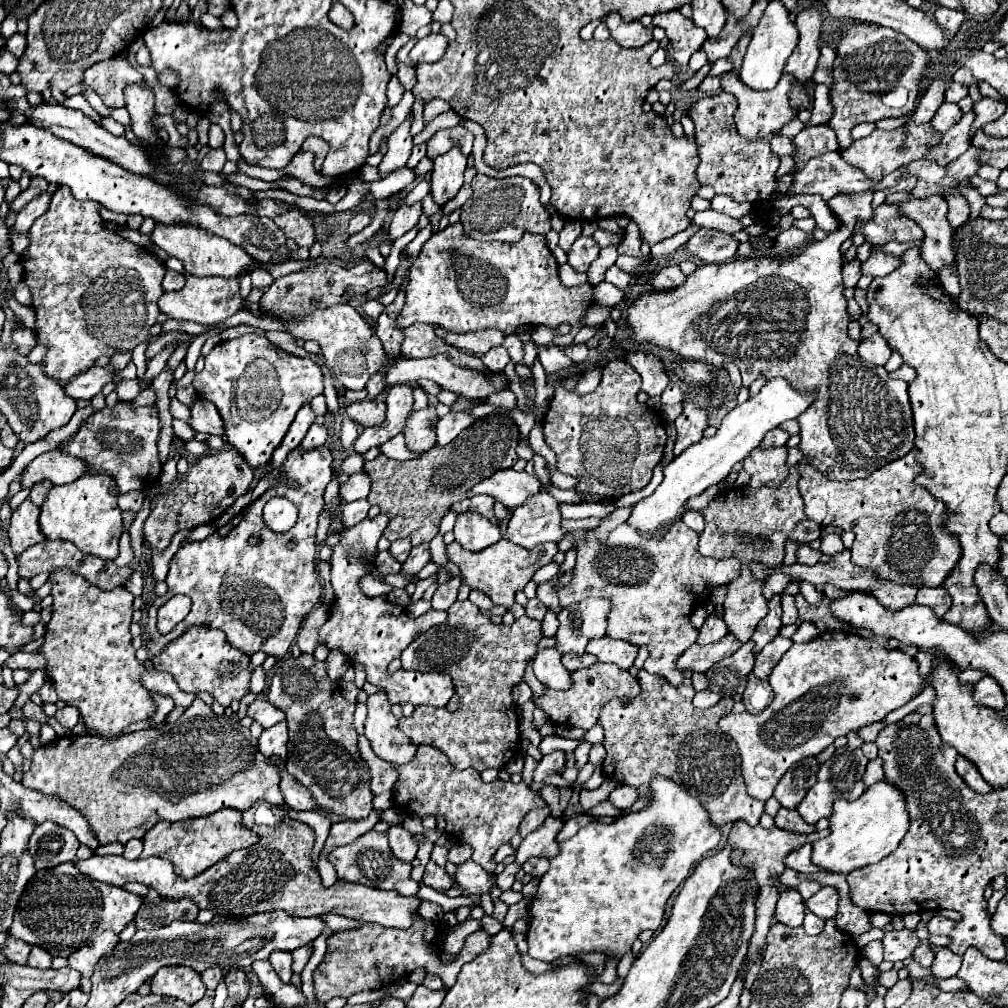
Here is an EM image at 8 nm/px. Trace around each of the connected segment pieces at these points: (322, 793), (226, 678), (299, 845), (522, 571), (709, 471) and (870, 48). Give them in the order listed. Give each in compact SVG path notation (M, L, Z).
M288 652L272 666L268 700L284 710L288 720L290 744L286 770L310 790L314 802L324 812L346 816L348 820L362 820L372 812L370 770L358 752L352 724L354 704L350 704L328 678L326 666L326 662L314 660L312 654L292 656Z
M190 626L182 636L172 640L160 654L156 654L152 664L156 670L172 674L182 692L210 692L214 700L224 708L228 708L232 700L242 700L248 694L252 676L248 668L250 656L242 650L236 650L224 638L224 632L206 626Z
M254 802L252 808L242 812L242 826L256 832L258 842L252 848L234 850L200 876L182 880L174 874L172 864L164 858L138 858L126 860L124 856L98 856L92 854L88 860L74 860L74 866L100 882L124 886L126 882L142 882L164 898L180 900L190 898L198 900L198 908L228 912L230 918L268 912L268 910L286 910L292 916L320 916L326 912L342 914L348 918L376 922L386 928L408 928L412 926L412 914L418 908L418 898L404 898L396 890L376 890L370 886L336 882L330 888L322 886L320 874L312 864L314 850L314 830L298 820L288 818L278 806L268 802Z
M454 540L452 544L446 546L446 552L448 552L448 558L450 558L454 564L460 566L460 570L462 570L460 576L466 580L466 584L468 584L470 588L478 588L478 590L486 592L486 594L492 598L494 604L504 606L504 608L510 608L510 606L514 604L514 594L516 594L518 590L522 590L522 588L530 582L532 574L534 574L540 566L552 562L554 554L558 552L558 544L556 544L556 542L554 542L554 544L552 544L552 542L546 542L546 544L538 544L538 546L532 548L532 550L524 550L522 546L516 546L516 544L508 542L508 540L498 540L496 544L488 546L486 550L470 552L470 550L464 550L464 548Z
M784 378L770 380L756 398L750 398L744 404L730 410L712 438L702 438L688 450L684 450L680 456L676 456L664 468L664 480L654 490L654 494L632 504L632 514L626 520L626 524L632 524L632 528L636 528L642 536L664 536L668 530L666 524L684 514L688 498L698 496L706 488L722 482L730 474L732 466L736 462L742 462L760 444L766 432L774 430L790 418L798 418L812 404L812 400L814 394L796 394L796 390Z
M842 20L840 40L834 58L834 84L830 102L834 114L828 126L836 132L840 152L852 144L850 130L860 122L878 122L882 118L900 118L916 108L920 84L930 64L930 54L910 42L906 36L876 24Z

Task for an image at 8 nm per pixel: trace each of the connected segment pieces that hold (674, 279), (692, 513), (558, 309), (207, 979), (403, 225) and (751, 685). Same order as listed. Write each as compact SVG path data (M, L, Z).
M666 266L666 268L660 268L654 276L652 276L652 286L656 290L668 290L668 288L676 288L684 282L684 274L678 266Z
M688 510L688 514L682 516L682 522L684 522L688 528L696 530L698 534L704 530L704 518L702 518L702 514L700 514L698 510Z
M448 224L444 230L434 232L422 246L418 260L410 268L410 282L406 288L406 306L402 308L396 324L400 328L408 328L414 322L426 322L444 326L446 330L456 330L458 334L466 334L482 328L498 328L504 334L514 334L518 326L548 326L560 328L562 324L570 324L570 332L564 336L554 336L552 344L558 348L566 348L572 344L576 332L582 326L582 316L586 308L592 304L592 284L584 284L580 288L566 288L558 278L558 262L546 246L544 236L524 234L516 246L508 246L504 242L476 242L464 234L464 228L456 224Z
M212 966L212 968L208 968L208 970L202 972L202 980L204 980L206 988L216 990L216 986L224 980L224 972L218 966Z
M416 202L412 206L402 206L394 212L390 226L388 226L388 234L392 240L398 240L400 236L404 236L408 230L412 230L418 224L418 216L422 214L422 204Z
M754 674L748 676L748 684L746 684L746 690L742 694L742 700L746 704L746 710L750 714L758 714L762 712L766 706L770 706L774 698L774 692L770 688L770 684L766 680L758 680Z

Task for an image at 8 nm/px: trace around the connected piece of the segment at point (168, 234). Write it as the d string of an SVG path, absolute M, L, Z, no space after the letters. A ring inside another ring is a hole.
M156 224L152 232L152 240L158 248L168 252L174 258L184 262L184 268L194 276L222 276L222 278L240 278L254 264L240 246L232 246L226 238L216 238L212 234L204 234L204 230L196 230L194 226L164 226Z

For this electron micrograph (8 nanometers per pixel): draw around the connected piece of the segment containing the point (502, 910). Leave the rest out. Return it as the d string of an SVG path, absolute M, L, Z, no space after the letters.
M492 888L492 892L490 892L490 896L492 896L492 901L494 904L492 917L494 917L499 922L502 922L509 907L500 900L500 894L502 894L502 890L500 890L500 888Z

